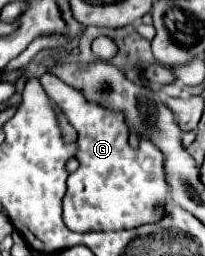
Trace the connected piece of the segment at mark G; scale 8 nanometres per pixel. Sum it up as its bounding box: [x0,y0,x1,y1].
[40,71,168,233]

